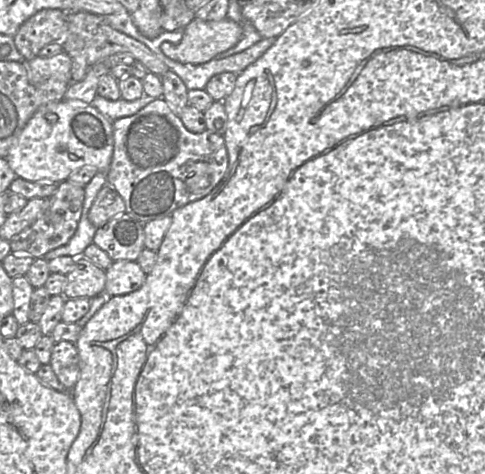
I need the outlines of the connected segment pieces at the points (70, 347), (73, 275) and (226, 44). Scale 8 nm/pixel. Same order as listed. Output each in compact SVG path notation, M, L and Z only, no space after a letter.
M61 341L54 345L48 365L65 390L71 390L79 378L79 355L75 343Z
M78 257L66 275L67 283L62 292L66 299L93 298L104 293L106 270L84 257Z
M195 18L182 31L183 38L178 44L168 42L162 44L161 54L165 58L181 64L203 64L238 43L243 35L244 23L235 22L229 18L220 21L203 21Z

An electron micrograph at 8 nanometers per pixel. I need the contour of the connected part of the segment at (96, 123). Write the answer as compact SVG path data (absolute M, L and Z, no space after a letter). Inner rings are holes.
M64 100L48 103L34 113L3 158L17 178L40 184L66 181L70 174L84 166L95 167L101 172L106 172L110 167L114 150L114 121L91 104L70 104Z

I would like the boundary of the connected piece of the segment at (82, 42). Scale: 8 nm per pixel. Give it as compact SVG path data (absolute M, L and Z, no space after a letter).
M78 12L69 14L69 28L60 43L63 52L69 55L72 61L71 83L82 80L87 70L99 61L105 61L110 56L126 52L142 63L148 72L142 78L143 92L145 95L155 99L162 97L163 85L161 75L171 71L165 62L145 44L138 40L113 29L103 18L103 16L95 15L88 12Z

